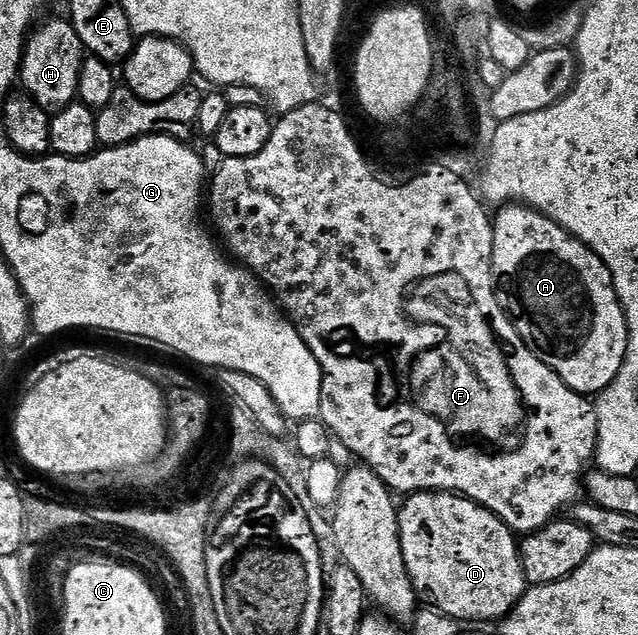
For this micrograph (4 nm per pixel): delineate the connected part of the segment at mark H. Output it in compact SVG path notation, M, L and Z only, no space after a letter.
M53 18L45 23L42 21L30 33L25 43L25 55L21 58L19 75L20 81L25 81L24 93L32 96L39 108L50 112L62 110L78 101L79 72L87 57L83 40L79 40L79 32L75 32L72 22L61 18Z

